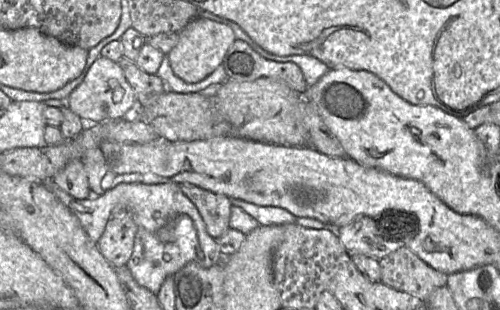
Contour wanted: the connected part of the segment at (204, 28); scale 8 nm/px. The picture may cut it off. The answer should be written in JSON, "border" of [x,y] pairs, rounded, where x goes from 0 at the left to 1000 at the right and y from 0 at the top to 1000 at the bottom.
{"border":[[[394,52],[358,103],[358,132],[334,181],[354,248],[374,268],[392,268],[408,258],[446,203],[470,129],[468,100],[460,84]]]}

